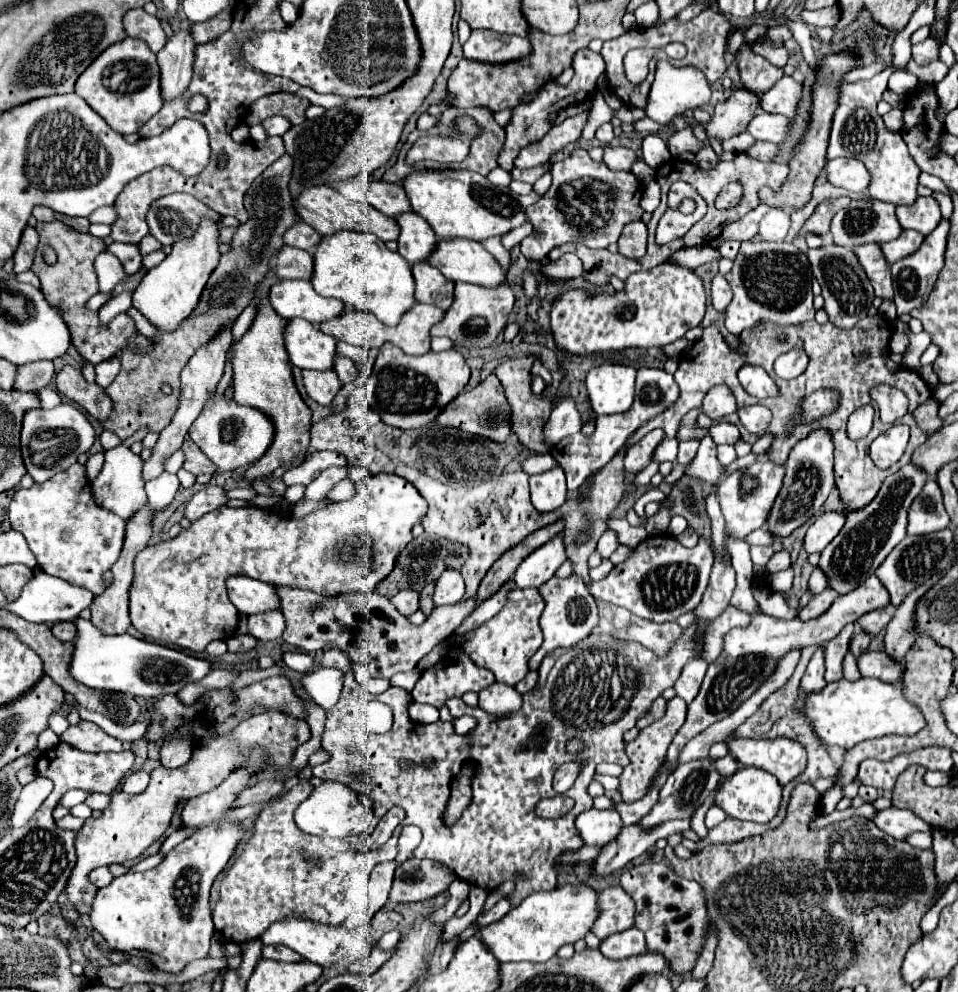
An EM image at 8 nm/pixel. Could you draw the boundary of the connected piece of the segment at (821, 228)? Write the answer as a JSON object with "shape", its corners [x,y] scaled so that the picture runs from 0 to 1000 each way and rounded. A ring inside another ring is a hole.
{"shape":[[[874,200],[874,202],[865,202],[859,204],[851,210],[849,218],[838,226],[834,238],[842,238],[842,236],[853,236],[853,238],[861,238],[865,234],[865,224],[867,218],[872,218],[872,214],[876,214],[878,210],[884,210],[888,202],[886,200]]]}

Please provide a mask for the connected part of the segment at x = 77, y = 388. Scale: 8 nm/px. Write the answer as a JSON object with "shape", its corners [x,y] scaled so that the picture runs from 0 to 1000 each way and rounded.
{"shape":[[[68,369],[57,379],[59,393],[80,405],[85,411],[89,411],[99,423],[110,425],[118,415],[118,403],[112,399],[110,391],[101,387],[93,387],[82,371]]]}

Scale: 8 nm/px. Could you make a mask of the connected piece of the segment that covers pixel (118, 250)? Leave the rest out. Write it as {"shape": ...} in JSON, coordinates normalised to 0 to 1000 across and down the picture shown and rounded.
{"shape":[[[114,246],[112,254],[120,256],[126,262],[126,266],[128,266],[128,270],[130,270],[130,274],[135,278],[143,276],[147,272],[147,268],[149,268],[145,248],[139,248],[139,246]]]}

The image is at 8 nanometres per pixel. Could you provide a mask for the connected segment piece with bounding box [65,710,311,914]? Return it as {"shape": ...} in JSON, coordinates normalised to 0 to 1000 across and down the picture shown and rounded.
{"shape":[[[283,716],[272,718],[262,722],[260,726],[254,726],[249,734],[245,734],[245,738],[241,738],[239,742],[222,746],[216,752],[204,754],[199,766],[193,772],[183,776],[170,772],[162,774],[158,778],[156,792],[145,802],[130,802],[130,798],[118,798],[116,810],[108,817],[103,825],[91,825],[78,847],[80,873],[70,889],[68,899],[72,901],[72,907],[78,911],[82,921],[95,919],[95,911],[101,901],[101,895],[95,893],[95,889],[91,887],[95,875],[114,873],[118,869],[128,871],[145,865],[174,837],[187,806],[195,806],[199,802],[218,798],[220,794],[229,792],[243,776],[258,772],[256,760],[260,752],[275,752],[283,760],[283,770],[295,774],[297,770],[304,770],[310,752],[320,748],[323,742],[325,736],[318,726],[310,726],[295,718],[283,718]]]}

